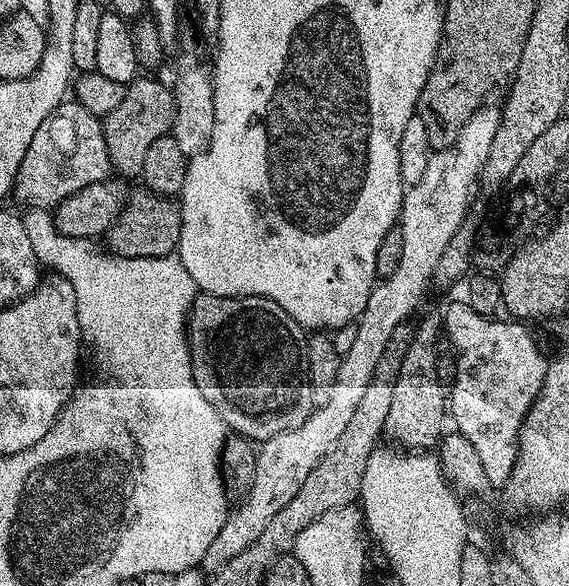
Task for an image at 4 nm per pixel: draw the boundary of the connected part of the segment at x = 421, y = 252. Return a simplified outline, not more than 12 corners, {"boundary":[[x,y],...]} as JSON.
{"boundary":[[482,106],[405,191],[398,270],[372,289],[332,397],[259,445],[248,497],[202,561],[266,530],[346,430],[415,314],[501,109]]}

